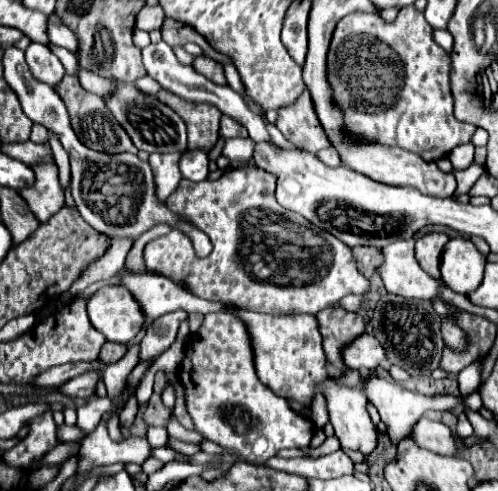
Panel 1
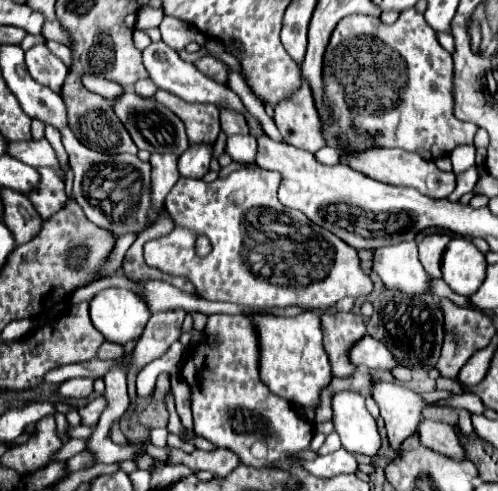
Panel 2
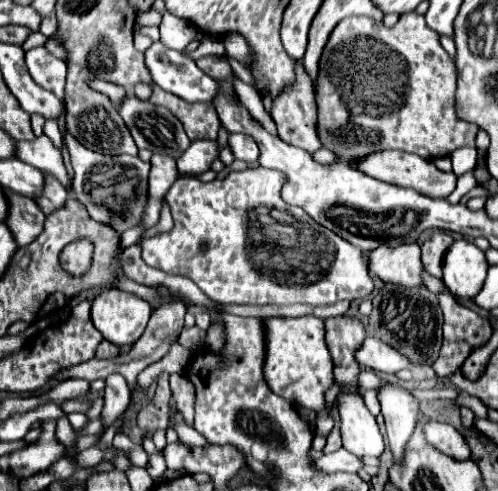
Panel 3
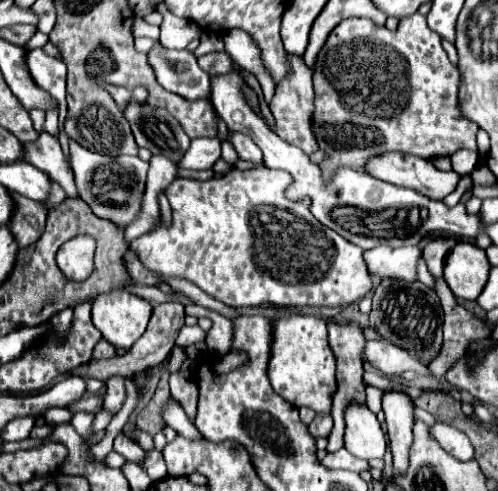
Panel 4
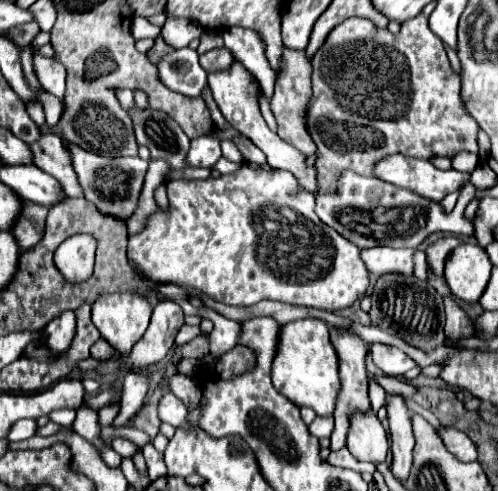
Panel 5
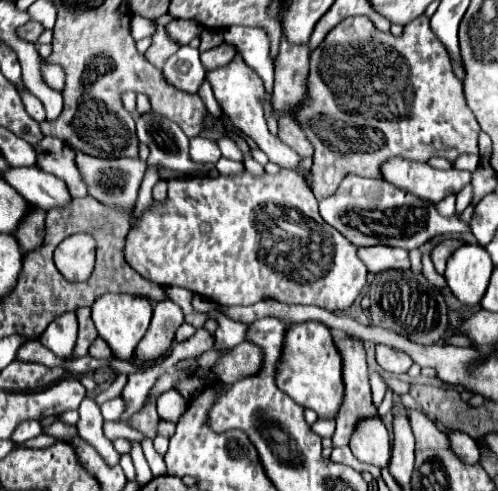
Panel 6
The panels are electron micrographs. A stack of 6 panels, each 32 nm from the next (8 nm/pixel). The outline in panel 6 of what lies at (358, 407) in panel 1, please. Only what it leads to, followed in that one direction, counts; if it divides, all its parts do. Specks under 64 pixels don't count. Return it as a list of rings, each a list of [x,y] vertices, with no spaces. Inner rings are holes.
[[[362,418],[356,422],[356,428],[348,442],[352,454],[362,460],[370,462],[378,468],[388,466],[390,460],[390,432],[382,424],[380,418]]]

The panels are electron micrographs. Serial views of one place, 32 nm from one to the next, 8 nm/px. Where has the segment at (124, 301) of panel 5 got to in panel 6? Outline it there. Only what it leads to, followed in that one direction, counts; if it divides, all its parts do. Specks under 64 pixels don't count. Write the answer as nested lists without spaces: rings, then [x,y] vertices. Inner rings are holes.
[[[104,294],[96,298],[96,302],[92,304],[92,320],[96,324],[96,330],[100,338],[104,338],[110,344],[114,356],[120,360],[128,360],[132,356],[136,344],[144,338],[144,332],[148,330],[150,316],[152,316],[150,300],[136,294]]]

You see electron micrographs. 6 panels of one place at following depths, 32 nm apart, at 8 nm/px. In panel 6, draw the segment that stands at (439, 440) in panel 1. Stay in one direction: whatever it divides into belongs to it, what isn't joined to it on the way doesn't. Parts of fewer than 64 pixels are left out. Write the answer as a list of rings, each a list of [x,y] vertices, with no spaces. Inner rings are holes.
[[[458,430],[448,432],[448,442],[450,442],[452,452],[454,452],[460,460],[464,460],[464,462],[468,462],[468,464],[480,462],[480,450],[478,450],[478,444],[476,444],[468,434],[458,432]]]

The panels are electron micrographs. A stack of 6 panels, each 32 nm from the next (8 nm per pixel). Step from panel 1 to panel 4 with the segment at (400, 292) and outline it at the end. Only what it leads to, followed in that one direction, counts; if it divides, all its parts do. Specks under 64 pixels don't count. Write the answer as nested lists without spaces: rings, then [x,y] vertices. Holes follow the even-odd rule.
[[[380,246],[372,252],[364,252],[364,260],[368,266],[368,272],[378,278],[390,278],[400,282],[416,282],[418,280],[418,258],[420,258],[418,246],[400,246],[400,248],[388,248]]]

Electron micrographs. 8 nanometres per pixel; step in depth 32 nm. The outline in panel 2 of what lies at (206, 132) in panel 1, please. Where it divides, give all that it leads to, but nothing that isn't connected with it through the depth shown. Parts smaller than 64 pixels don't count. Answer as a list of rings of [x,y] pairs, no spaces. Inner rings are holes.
[[[158,90],[154,98],[160,104],[168,106],[172,112],[176,112],[176,116],[180,116],[180,120],[186,126],[190,146],[216,142],[218,132],[220,132],[220,122],[218,122],[220,110],[216,106],[212,106],[212,104],[190,104],[190,102],[184,102],[166,90]]]

